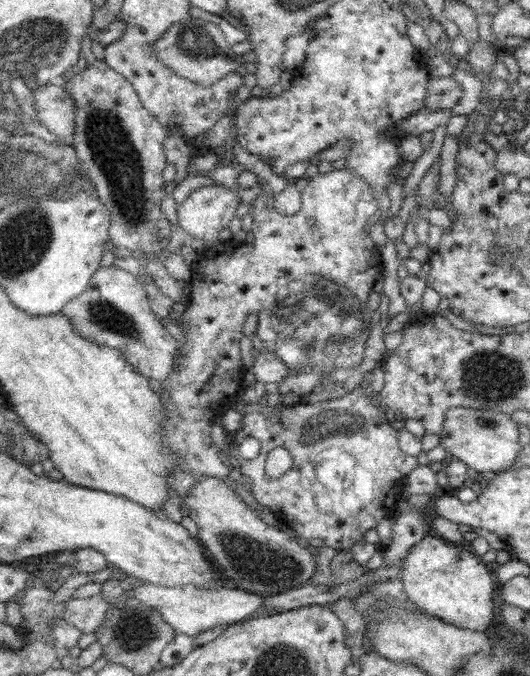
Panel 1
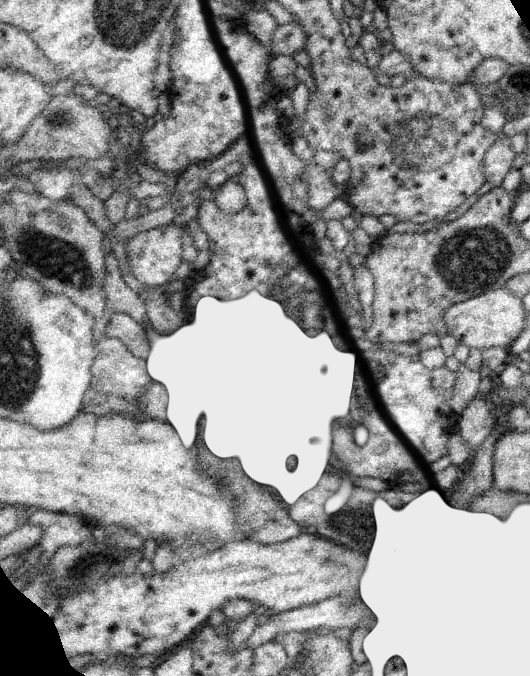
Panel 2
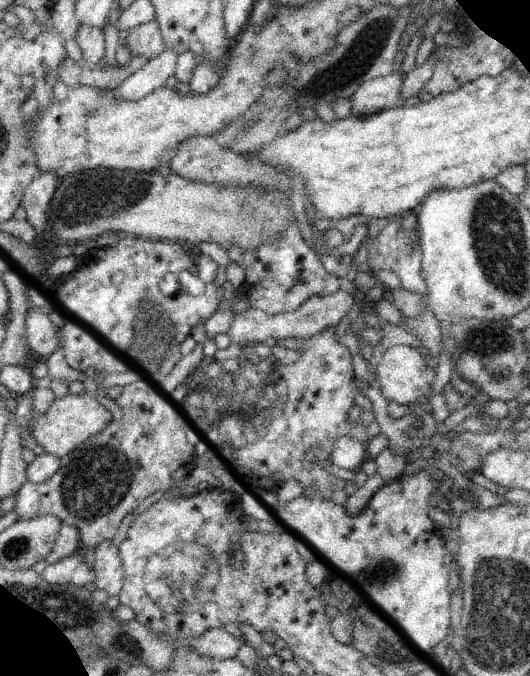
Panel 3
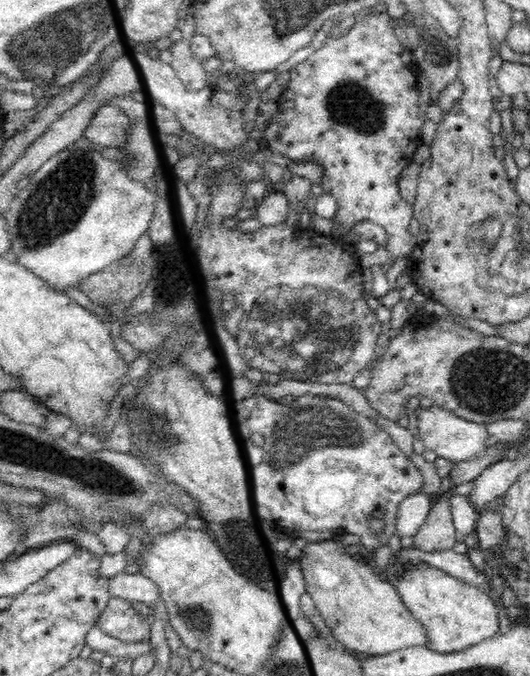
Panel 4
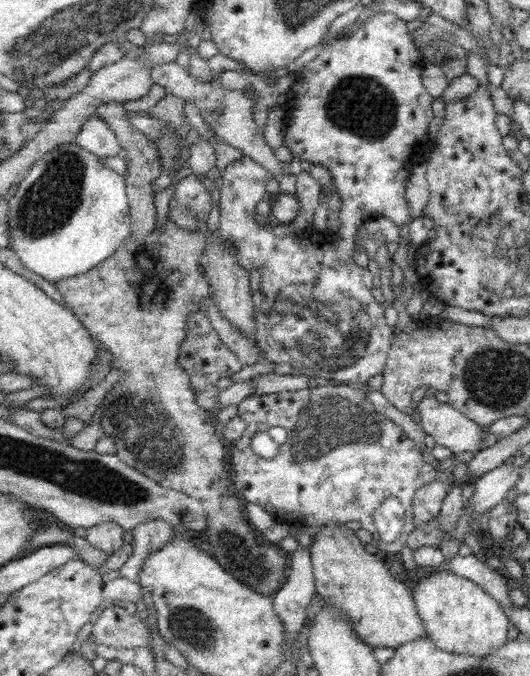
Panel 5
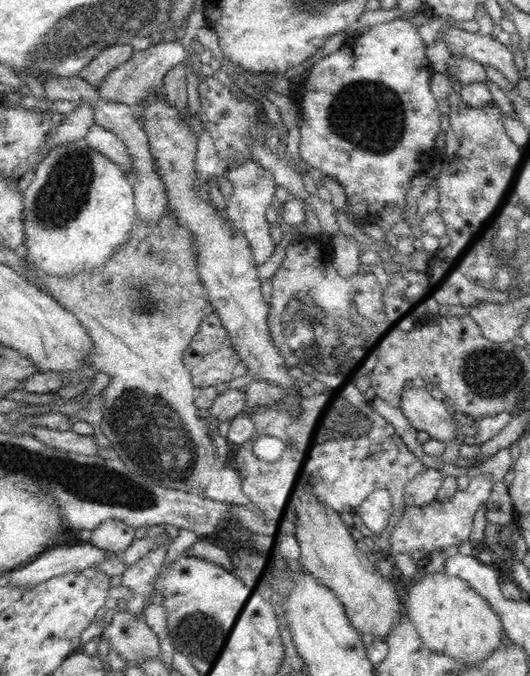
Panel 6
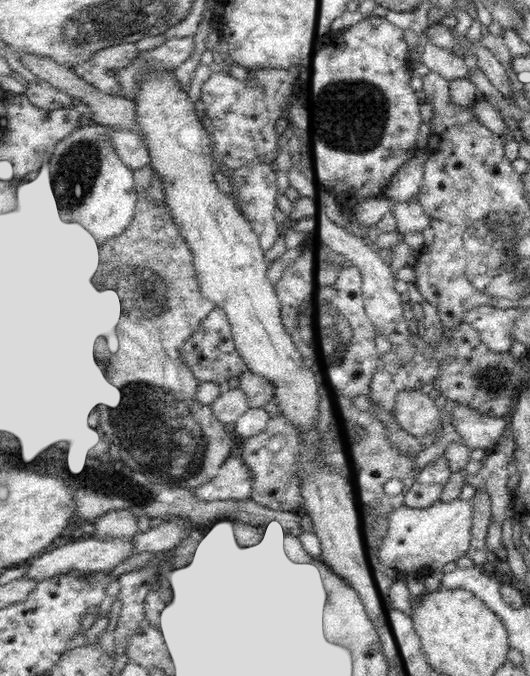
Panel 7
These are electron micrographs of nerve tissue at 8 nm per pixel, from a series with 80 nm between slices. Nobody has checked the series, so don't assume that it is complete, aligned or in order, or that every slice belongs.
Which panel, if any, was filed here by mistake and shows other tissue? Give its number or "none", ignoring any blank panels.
none

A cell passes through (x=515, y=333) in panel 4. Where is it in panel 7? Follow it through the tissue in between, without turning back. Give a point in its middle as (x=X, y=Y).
(x=494, y=326)

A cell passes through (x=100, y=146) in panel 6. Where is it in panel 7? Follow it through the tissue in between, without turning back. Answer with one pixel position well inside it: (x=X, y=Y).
(x=129, y=143)

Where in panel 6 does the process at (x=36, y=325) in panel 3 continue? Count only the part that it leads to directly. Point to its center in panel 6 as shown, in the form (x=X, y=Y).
(x=422, y=491)

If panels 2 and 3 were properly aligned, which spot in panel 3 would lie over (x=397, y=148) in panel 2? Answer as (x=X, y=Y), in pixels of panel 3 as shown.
(x=202, y=563)

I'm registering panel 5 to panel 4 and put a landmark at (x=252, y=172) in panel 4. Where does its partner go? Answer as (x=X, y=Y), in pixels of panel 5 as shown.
(x=264, y=168)

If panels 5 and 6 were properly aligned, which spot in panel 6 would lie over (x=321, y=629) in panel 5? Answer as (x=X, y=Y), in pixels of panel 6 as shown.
(x=312, y=624)

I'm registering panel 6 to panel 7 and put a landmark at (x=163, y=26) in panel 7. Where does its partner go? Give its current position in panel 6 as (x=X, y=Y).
(x=156, y=29)

